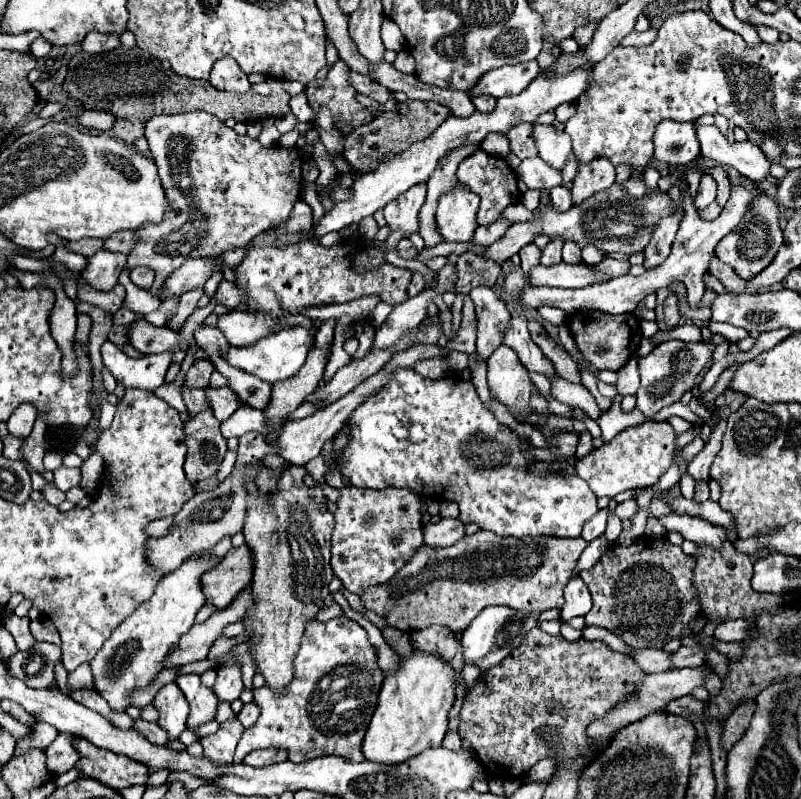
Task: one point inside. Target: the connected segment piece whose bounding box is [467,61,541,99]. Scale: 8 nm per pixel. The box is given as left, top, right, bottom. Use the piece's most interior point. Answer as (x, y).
(511, 80)

